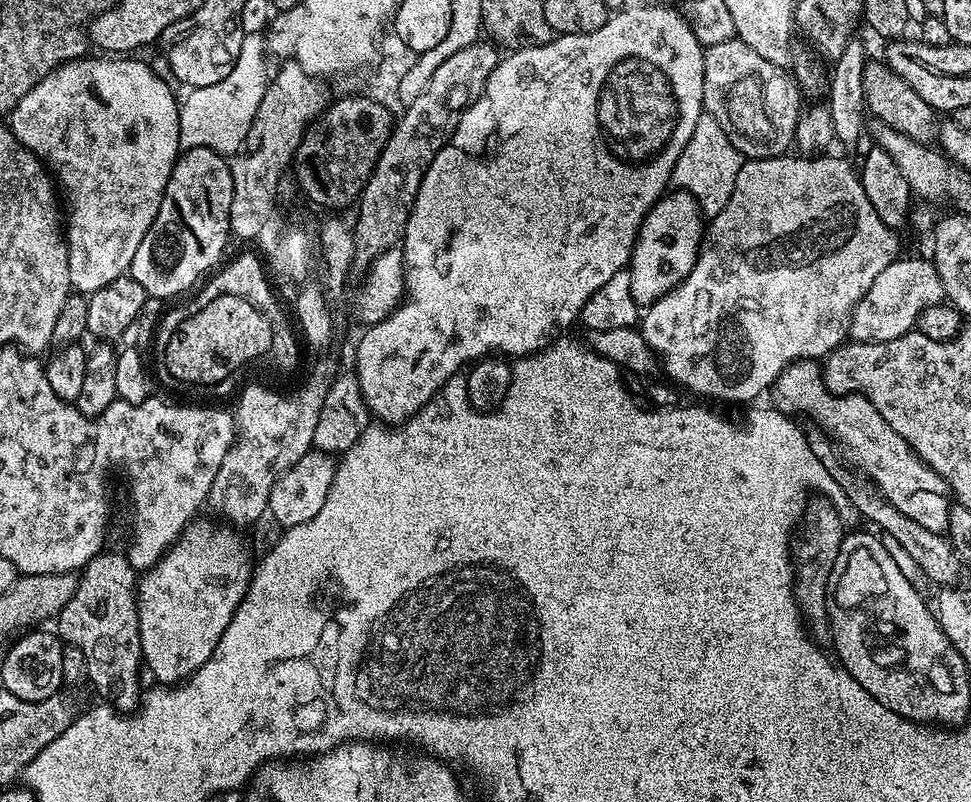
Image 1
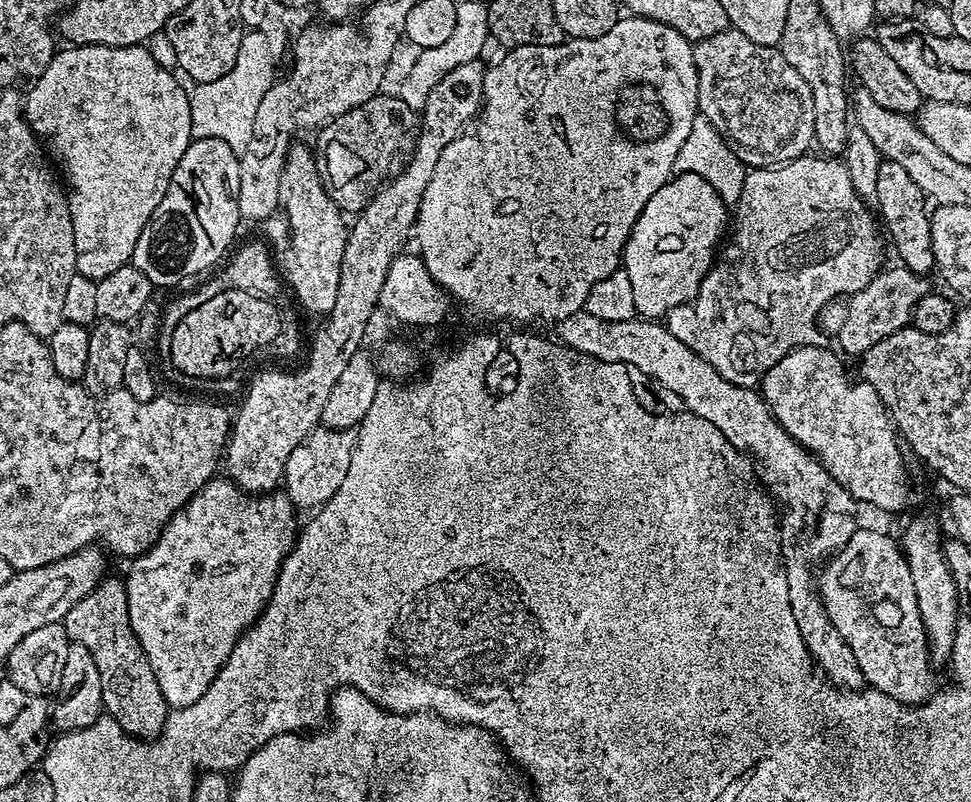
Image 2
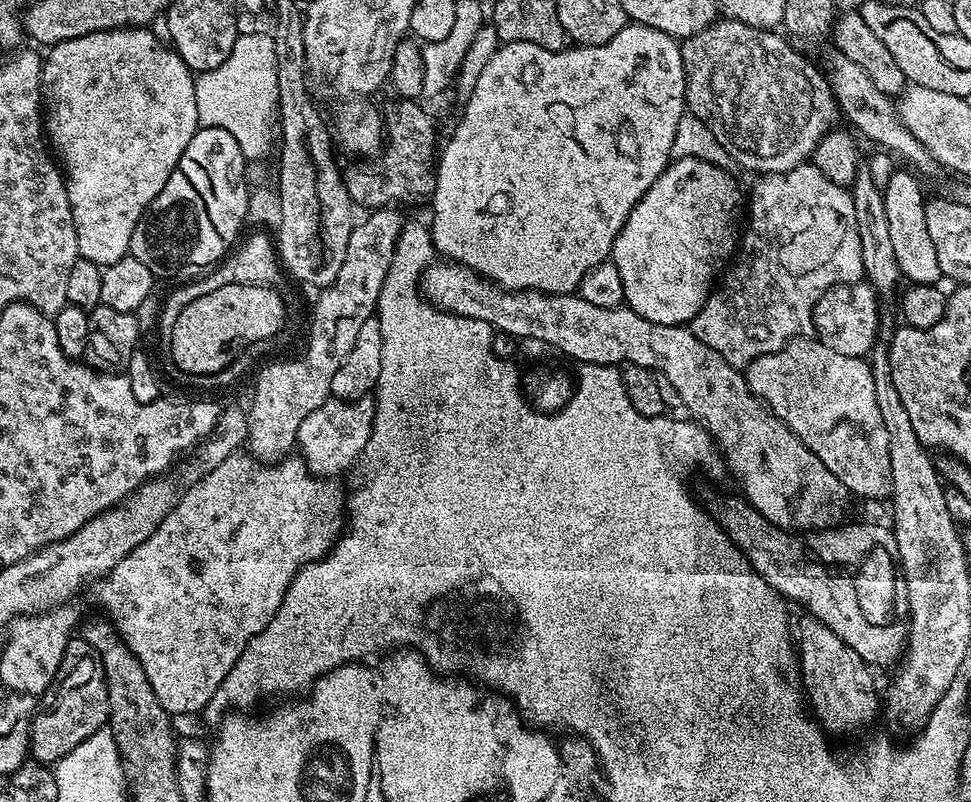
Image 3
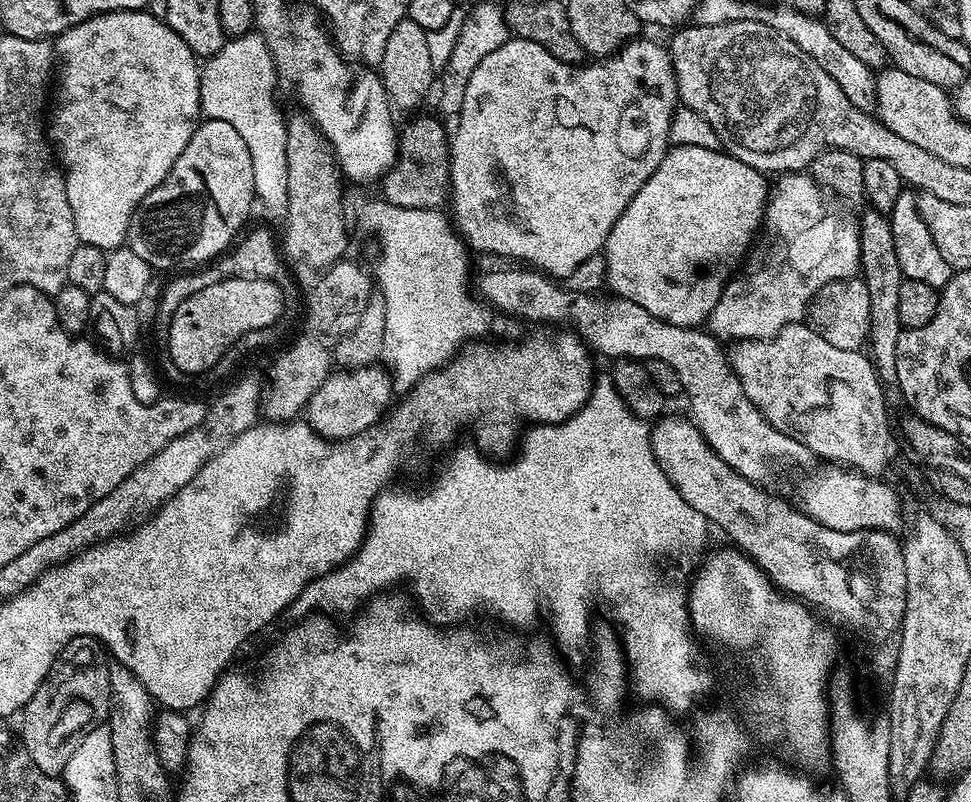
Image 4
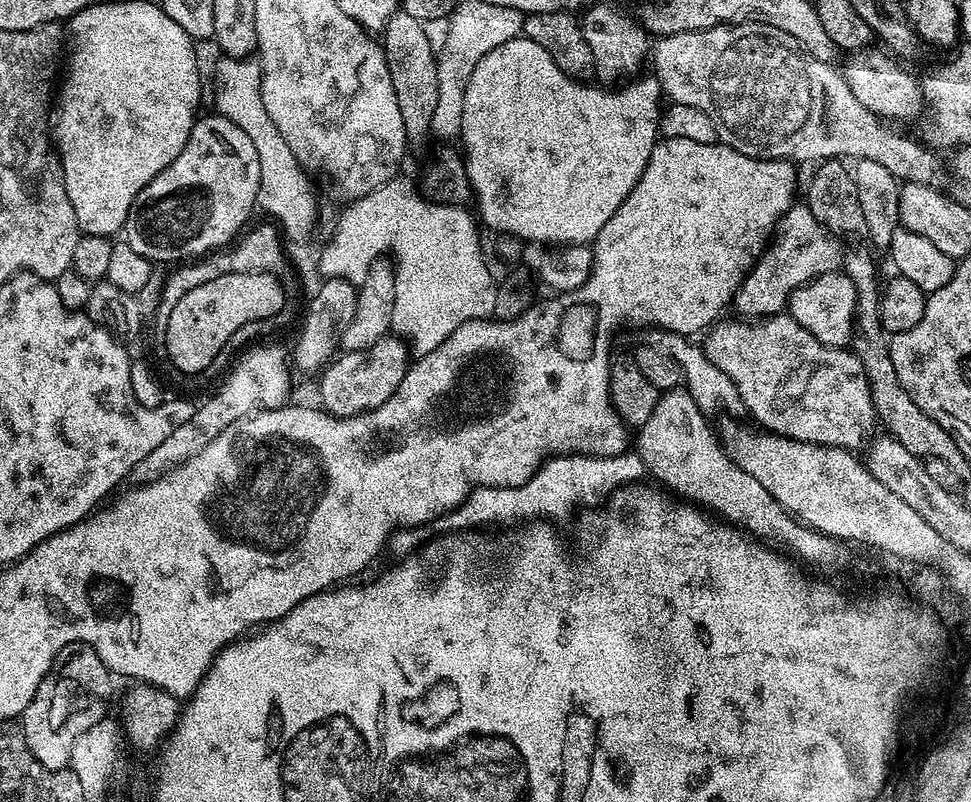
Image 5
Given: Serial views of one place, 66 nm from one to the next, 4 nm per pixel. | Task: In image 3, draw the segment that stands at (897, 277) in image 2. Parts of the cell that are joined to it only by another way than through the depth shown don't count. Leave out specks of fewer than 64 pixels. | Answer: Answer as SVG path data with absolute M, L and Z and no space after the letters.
M867 282L858 284L835 284L816 304L812 311L812 326L815 335L830 350L838 350L838 354L846 354L850 358L864 358L875 346L879 330L881 305L878 295Z

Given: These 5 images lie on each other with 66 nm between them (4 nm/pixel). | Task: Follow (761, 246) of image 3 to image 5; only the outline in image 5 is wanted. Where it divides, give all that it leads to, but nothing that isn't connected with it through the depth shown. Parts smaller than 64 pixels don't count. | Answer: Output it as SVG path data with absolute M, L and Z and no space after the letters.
M797 202L783 216L768 245L734 297L734 308L744 318L767 318L783 313L788 299L804 284L827 272L837 271L842 264L842 247L835 235L820 225L807 203Z

